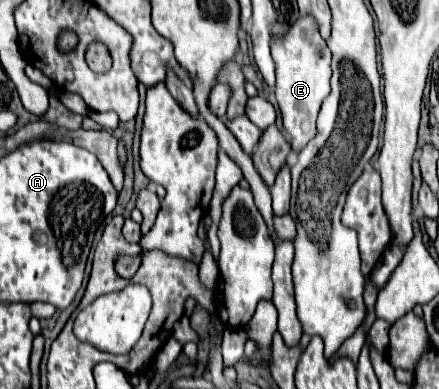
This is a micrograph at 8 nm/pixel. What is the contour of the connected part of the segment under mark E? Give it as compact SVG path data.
M311 16L299 18L283 38L275 38L271 42L273 58L277 64L277 86L275 98L279 106L279 114L283 120L283 128L289 134L289 144L293 152L299 152L307 146L309 140L317 134L317 114L323 100L329 96L329 78L331 78L331 52L325 40L319 34L317 24Z

